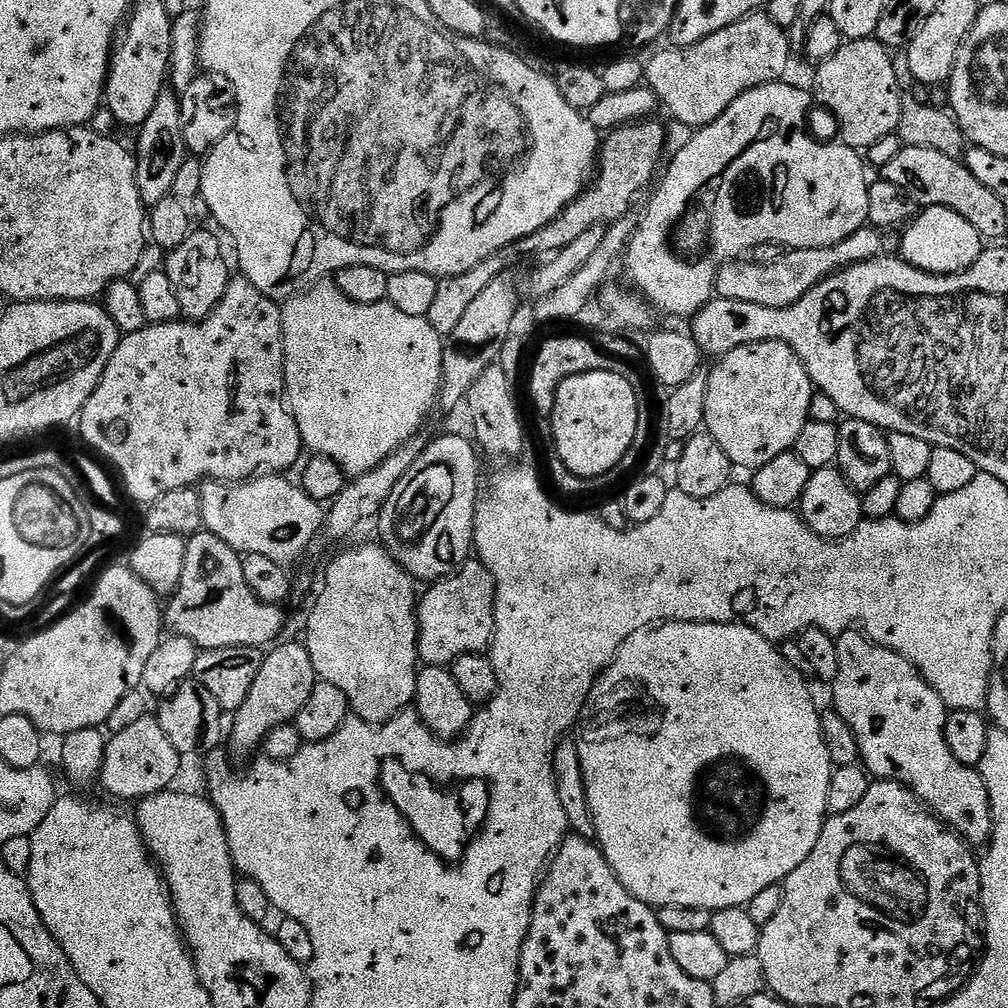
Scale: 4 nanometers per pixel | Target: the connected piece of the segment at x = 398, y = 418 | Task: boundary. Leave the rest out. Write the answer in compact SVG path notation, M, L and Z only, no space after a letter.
M321 282L297 292L283 305L284 313L284 394L292 417L298 422L300 436L304 440L304 447L309 453L332 459L349 477L361 476L374 466L383 462L393 450L402 446L406 440L417 435L428 416L428 411L434 408L438 400L438 381L442 376L442 358L444 357L444 340L430 326L430 322L423 316L402 314L393 304L363 304L350 302L342 290L336 288L335 283Z

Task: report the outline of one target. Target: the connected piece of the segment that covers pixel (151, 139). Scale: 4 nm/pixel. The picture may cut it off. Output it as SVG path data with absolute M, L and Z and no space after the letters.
M171 90L158 94L158 103L154 105L154 111L150 114L150 118L146 118L144 124L139 125L138 132L140 134L136 138L136 148L134 147L138 194L145 209L150 210L158 202L162 202L162 198L172 195L174 177L186 159L180 121L180 96Z

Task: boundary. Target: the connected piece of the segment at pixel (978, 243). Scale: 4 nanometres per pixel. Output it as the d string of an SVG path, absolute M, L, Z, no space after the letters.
M948 207L924 208L921 213L904 234L900 253L904 262L932 274L962 274L969 270L984 249L979 230Z

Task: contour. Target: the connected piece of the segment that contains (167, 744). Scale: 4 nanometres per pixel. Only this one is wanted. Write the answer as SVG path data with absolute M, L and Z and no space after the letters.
M147 714L126 730L111 733L104 745L104 764L100 768L98 784L101 784L112 796L120 800L139 802L159 792L167 792L180 776L182 757L174 750L166 730L162 730L159 719Z

